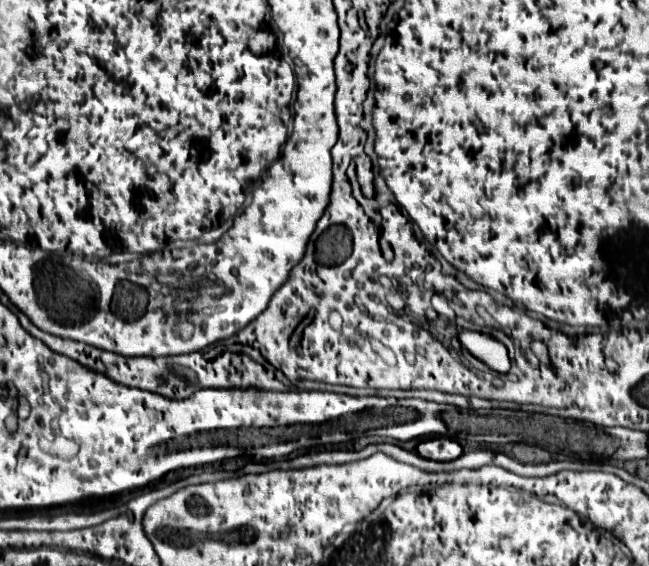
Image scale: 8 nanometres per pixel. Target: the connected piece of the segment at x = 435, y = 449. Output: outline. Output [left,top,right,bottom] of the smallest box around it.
[416,436,462,460]

